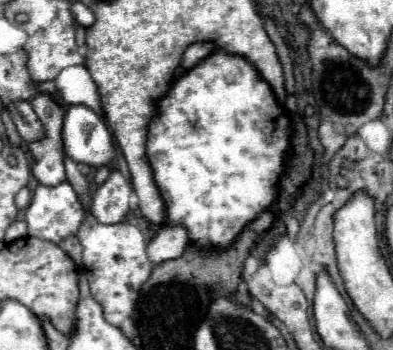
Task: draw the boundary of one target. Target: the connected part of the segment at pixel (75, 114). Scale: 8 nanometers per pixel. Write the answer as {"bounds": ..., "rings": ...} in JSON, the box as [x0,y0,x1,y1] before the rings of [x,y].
{"bounds":[62,105,118,171],"rings":[[[70,105],[64,115],[64,129],[62,129],[62,141],[66,155],[74,159],[76,163],[84,163],[88,167],[110,167],[112,171],[118,169],[118,147],[114,141],[114,135],[106,121],[92,111],[86,105]]]}

